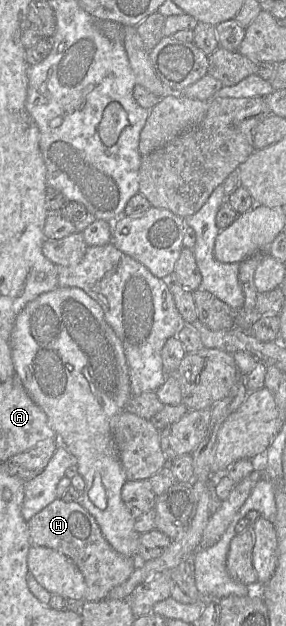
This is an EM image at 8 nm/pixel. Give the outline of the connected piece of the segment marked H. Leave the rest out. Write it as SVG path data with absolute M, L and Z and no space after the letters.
M55 499L27 521L31 546L44 546L70 558L84 576L87 602L100 601L134 572L138 559L115 551L103 536L95 518L80 504Z

